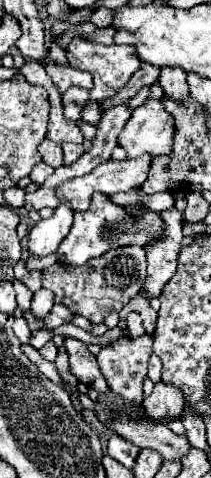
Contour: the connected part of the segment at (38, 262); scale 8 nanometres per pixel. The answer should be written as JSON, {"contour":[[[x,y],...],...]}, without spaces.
{"contour":[[[52,253],[52,255],[48,255],[48,257],[28,257],[26,259],[26,267],[28,269],[36,269],[36,271],[44,271],[48,265],[52,265],[52,263],[56,263],[58,259],[56,259],[56,253]]]}

